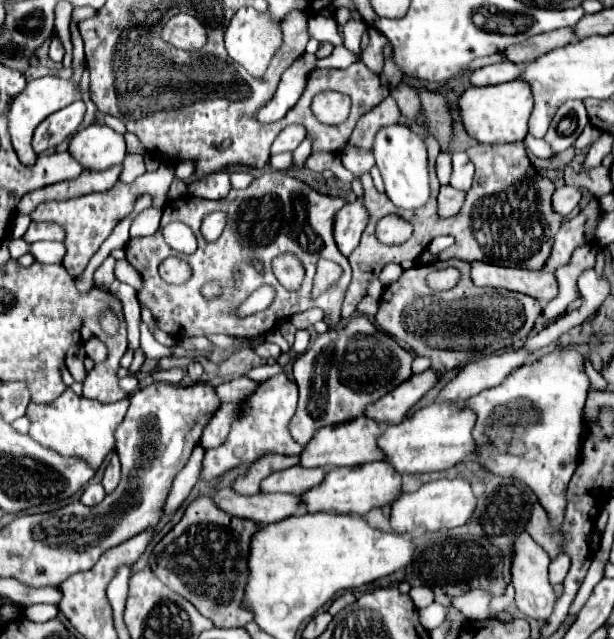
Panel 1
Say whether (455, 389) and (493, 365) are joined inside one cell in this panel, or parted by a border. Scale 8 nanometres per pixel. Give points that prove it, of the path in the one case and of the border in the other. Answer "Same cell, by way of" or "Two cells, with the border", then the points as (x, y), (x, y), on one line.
Same cell, by way of (476, 374)

